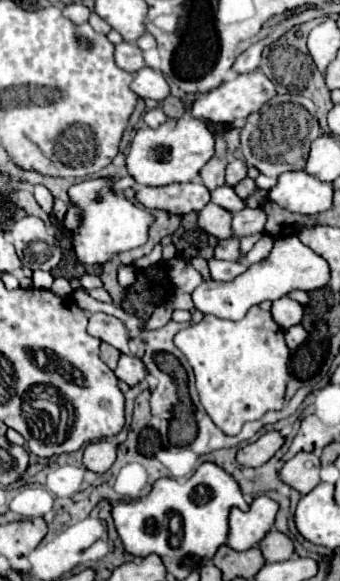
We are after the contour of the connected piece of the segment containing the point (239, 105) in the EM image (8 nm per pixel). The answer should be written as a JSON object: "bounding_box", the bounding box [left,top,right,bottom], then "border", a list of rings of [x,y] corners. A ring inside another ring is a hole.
{"bounding_box":[192,69,276,123],"border":[[[256,69],[256,71],[250,71],[250,73],[236,75],[232,81],[212,89],[210,93],[198,95],[198,99],[192,105],[192,115],[194,117],[204,117],[204,119],[214,121],[214,123],[232,123],[238,117],[246,119],[250,113],[258,111],[274,95],[276,95],[276,85],[260,69]]]}

